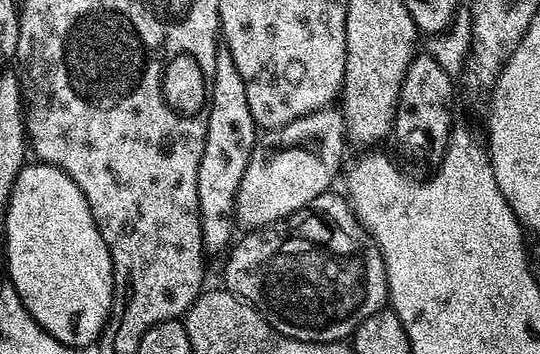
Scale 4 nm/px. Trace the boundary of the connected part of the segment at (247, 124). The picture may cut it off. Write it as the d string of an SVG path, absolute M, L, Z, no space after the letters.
M217 46L214 85L210 101L210 121L206 125L204 156L198 165L200 224L204 234L204 246L209 252L220 250L223 252L229 246L228 219L230 223L230 216L235 206L236 189L240 184L248 158L257 146L256 134L258 134L258 128L250 113L250 101L246 101L246 89L234 65L234 57L228 46Z

